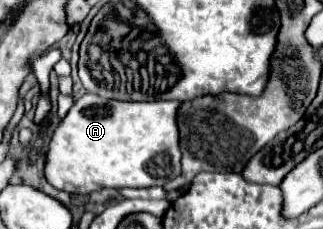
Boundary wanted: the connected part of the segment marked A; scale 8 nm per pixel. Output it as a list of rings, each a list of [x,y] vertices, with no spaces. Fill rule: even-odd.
[[[84,94],[74,102],[50,140],[46,154],[48,182],[66,192],[164,186],[180,174],[178,108],[180,102],[176,100],[118,102]]]

